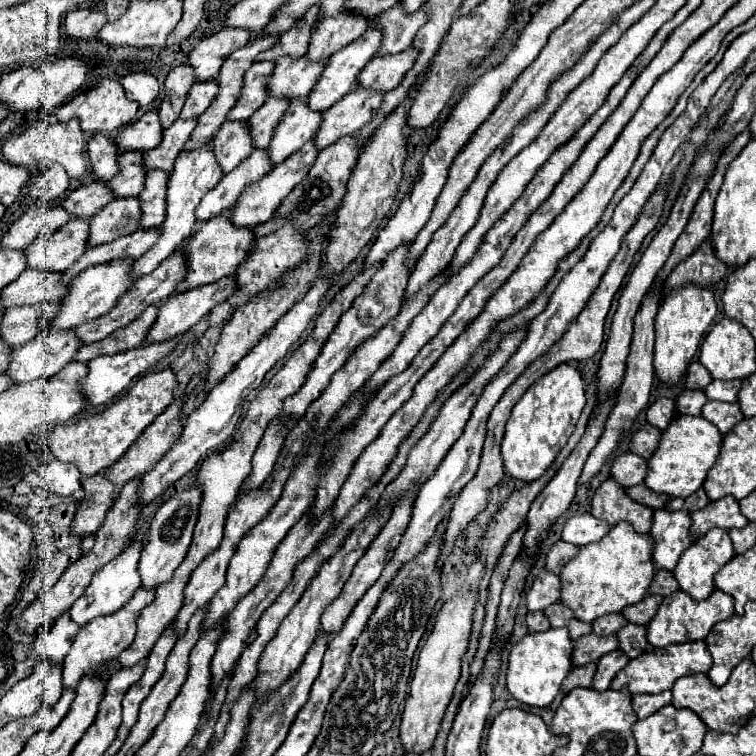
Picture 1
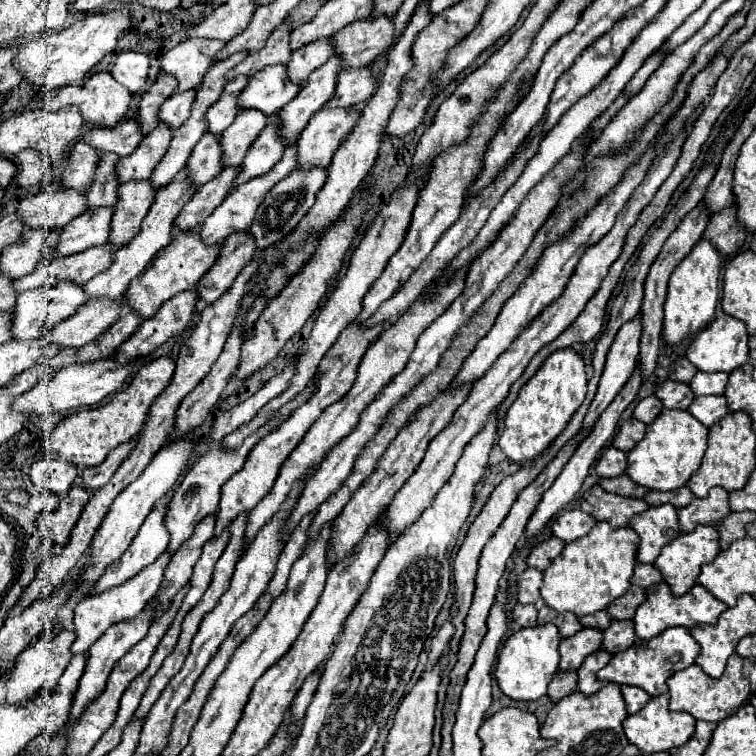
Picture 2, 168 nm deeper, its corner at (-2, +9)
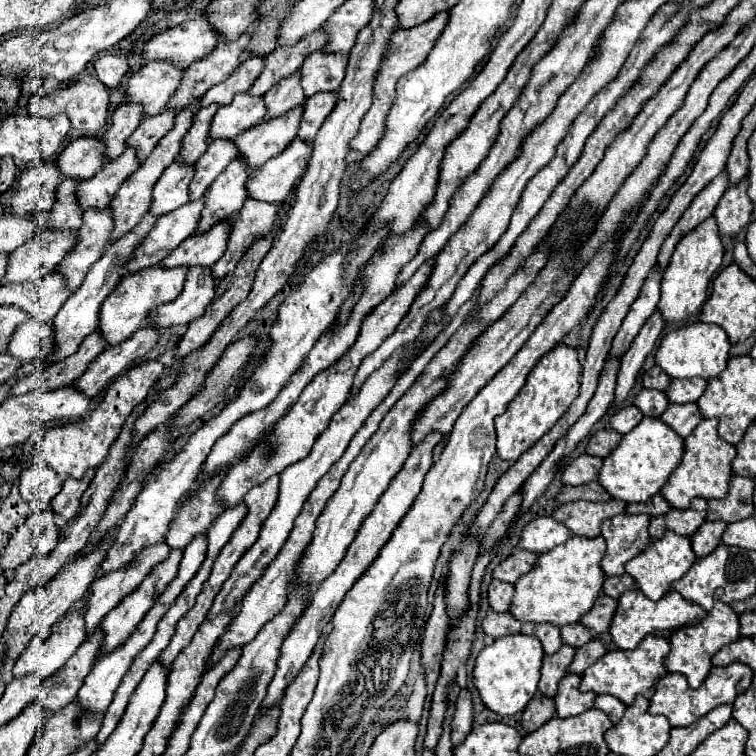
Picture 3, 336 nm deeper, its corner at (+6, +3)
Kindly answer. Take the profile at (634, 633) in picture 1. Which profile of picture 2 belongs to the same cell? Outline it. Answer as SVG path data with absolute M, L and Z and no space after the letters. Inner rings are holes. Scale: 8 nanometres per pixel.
M613 620L611 626L603 632L603 650L623 652L635 644L635 626L631 620Z

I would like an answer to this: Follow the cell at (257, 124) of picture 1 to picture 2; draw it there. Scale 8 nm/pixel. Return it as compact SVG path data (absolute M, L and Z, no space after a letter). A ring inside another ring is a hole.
M241 110L235 122L221 134L221 144L225 152L223 166L239 166L265 126L267 114L263 116L261 110Z

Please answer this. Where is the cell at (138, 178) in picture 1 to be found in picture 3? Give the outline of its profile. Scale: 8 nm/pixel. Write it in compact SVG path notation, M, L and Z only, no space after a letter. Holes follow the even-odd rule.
M63 178L57 184L55 190L55 204L49 212L35 214L37 224L43 224L43 228L57 228L57 230L77 230L81 224L79 208L75 208L75 188L79 180L67 180Z

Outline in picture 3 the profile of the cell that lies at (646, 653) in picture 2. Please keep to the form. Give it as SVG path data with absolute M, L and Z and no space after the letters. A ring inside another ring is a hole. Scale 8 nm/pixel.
M647 636L641 640L641 644L635 650L613 650L601 656L595 664L591 664L579 682L581 692L595 692L595 694L611 694L619 698L625 706L631 706L635 696L651 698L655 692L655 686L659 678L667 674L663 668L663 658L669 652L669 642L659 636Z

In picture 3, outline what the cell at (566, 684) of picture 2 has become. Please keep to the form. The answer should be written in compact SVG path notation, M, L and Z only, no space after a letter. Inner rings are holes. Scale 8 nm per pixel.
M535 696L531 700L531 704L527 704L523 716L521 716L521 726L523 730L529 734L529 732L535 732L539 726L543 726L547 720L553 718L555 714L555 708L553 708L553 698L545 698L545 696Z

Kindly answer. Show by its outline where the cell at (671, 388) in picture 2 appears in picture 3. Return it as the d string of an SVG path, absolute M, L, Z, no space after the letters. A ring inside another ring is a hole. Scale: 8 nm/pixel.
M641 390L633 398L633 404L643 412L643 416L659 418L665 412L665 408L669 406L669 400L665 398L665 392L661 392L661 390Z

